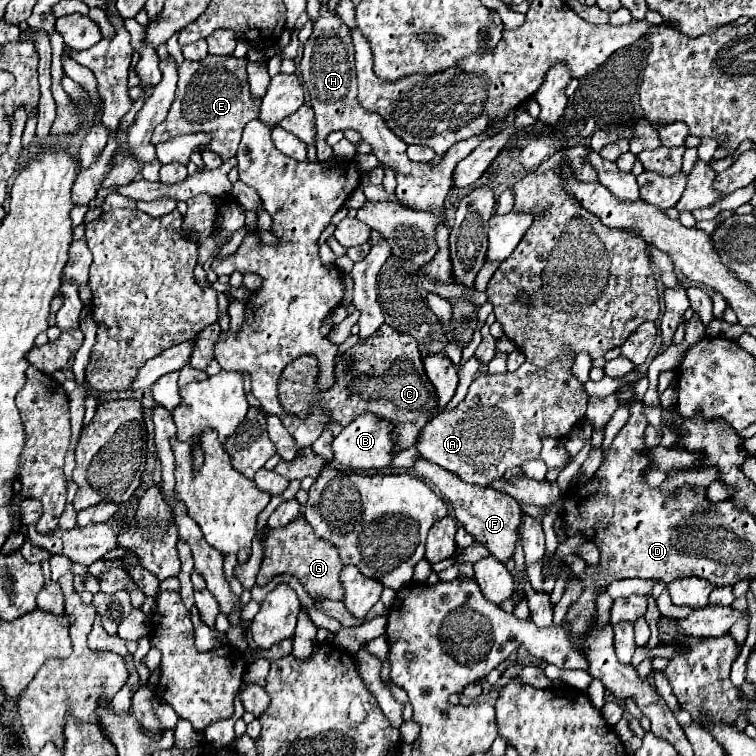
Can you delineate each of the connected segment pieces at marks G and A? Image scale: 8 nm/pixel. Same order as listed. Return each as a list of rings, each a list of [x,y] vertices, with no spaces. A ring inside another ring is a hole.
[[[302,516],[302,518],[292,520],[284,528],[270,530],[266,538],[266,558],[258,572],[256,584],[266,586],[278,574],[292,574],[294,578],[298,578],[298,582],[310,594],[312,600],[318,600],[318,598],[320,600],[340,600],[344,596],[344,590],[340,584],[342,568],[344,564],[340,562],[336,546],[332,546],[332,542],[324,538],[318,538],[312,526]]]
[[[564,346],[560,358],[544,368],[522,364],[516,372],[478,376],[454,410],[442,410],[420,430],[416,450],[460,480],[480,486],[502,478],[508,468],[540,458],[544,434],[562,438],[586,416],[588,394],[574,378],[572,362],[574,350]]]

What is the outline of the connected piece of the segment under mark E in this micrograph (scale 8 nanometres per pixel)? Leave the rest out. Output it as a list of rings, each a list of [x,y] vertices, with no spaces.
[[[206,56],[200,62],[184,60],[178,66],[180,80],[176,88],[176,98],[172,102],[168,118],[158,128],[162,138],[208,132],[212,136],[208,150],[220,154],[222,158],[236,156],[244,126],[260,114],[260,100],[250,98],[246,62],[248,60],[238,60],[234,56]]]

